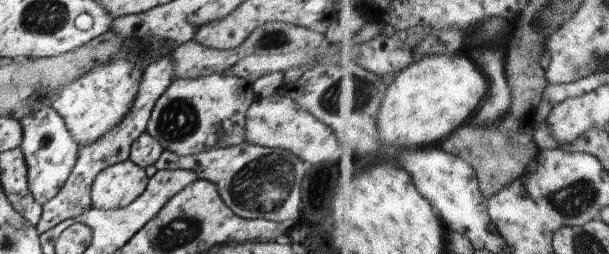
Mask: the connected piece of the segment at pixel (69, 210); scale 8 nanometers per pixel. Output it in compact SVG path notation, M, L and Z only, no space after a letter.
M171 53L167 56L161 56L158 60L153 60L147 65L130 112L117 127L101 136L95 143L80 148L77 161L64 186L57 192L55 197L52 197L47 203L42 205L42 216L36 225L36 230L40 234L54 228L62 221L69 221L71 218L79 217L79 215L92 208L91 186L93 185L93 180L99 175L101 170L129 160L131 144L146 131L146 125L155 102L160 95L163 95L164 91L167 91L167 88L174 80L175 68L176 63L171 57Z

